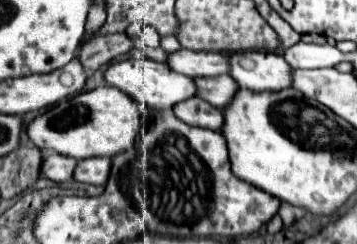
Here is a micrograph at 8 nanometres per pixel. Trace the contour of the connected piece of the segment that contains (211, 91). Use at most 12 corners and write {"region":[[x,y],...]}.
{"region":[[229,74],[195,78],[199,98],[221,110],[239,84]]}

